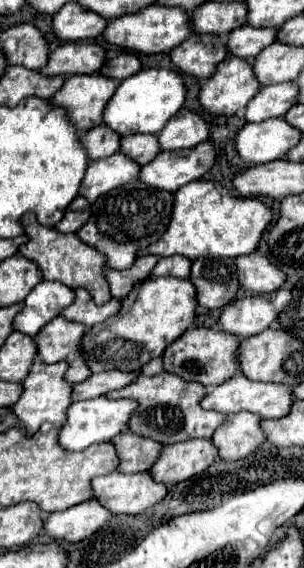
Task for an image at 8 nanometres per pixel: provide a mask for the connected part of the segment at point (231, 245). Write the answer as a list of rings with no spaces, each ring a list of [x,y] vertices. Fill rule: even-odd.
[[[196,180],[174,192],[174,208],[166,232],[160,236],[160,240],[138,254],[154,254],[158,258],[180,254],[190,260],[236,258],[254,252],[258,248],[262,232],[270,224],[272,210],[260,200],[236,196],[222,188],[218,182]]]

